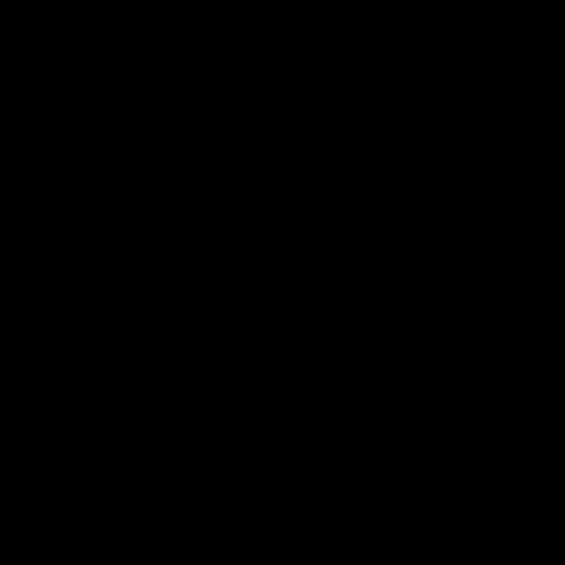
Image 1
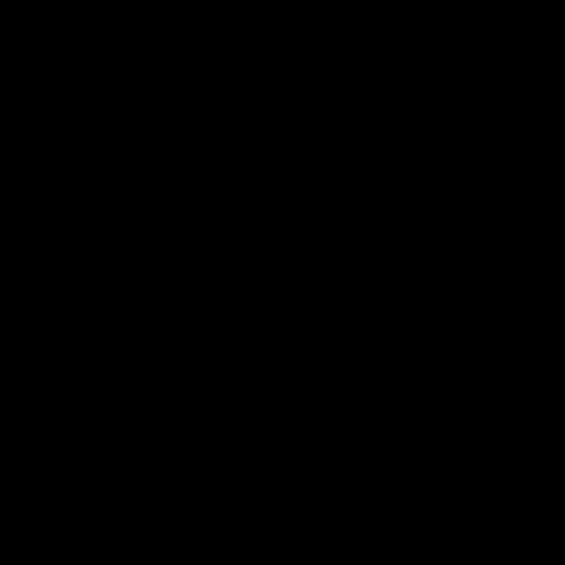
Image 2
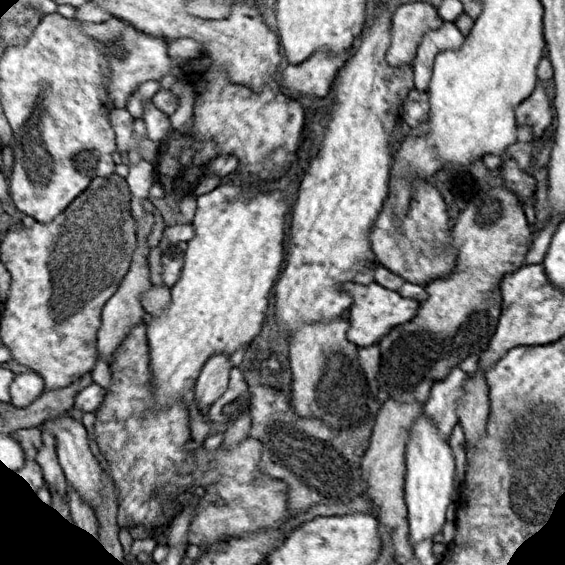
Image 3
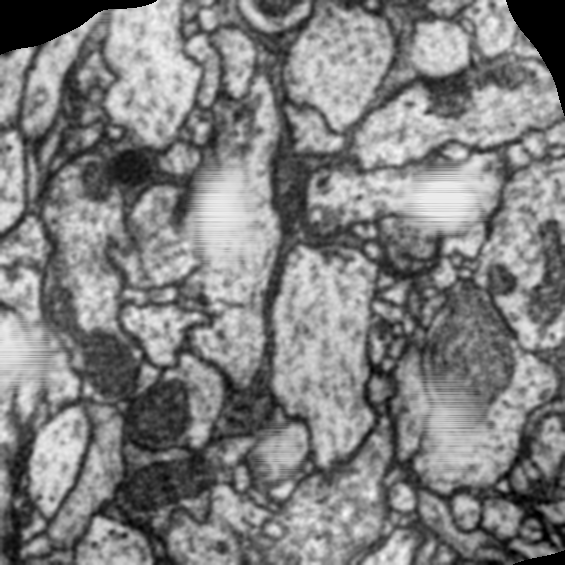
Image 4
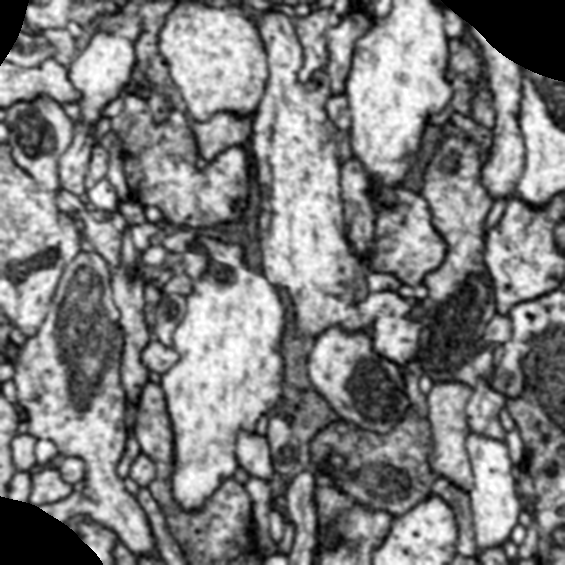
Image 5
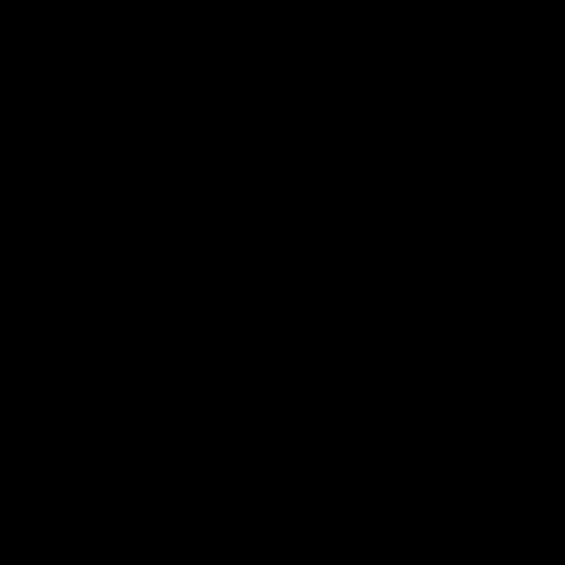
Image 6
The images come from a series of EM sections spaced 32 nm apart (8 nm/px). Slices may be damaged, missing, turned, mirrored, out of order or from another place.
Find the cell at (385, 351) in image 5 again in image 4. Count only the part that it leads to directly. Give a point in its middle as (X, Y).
(161, 331)

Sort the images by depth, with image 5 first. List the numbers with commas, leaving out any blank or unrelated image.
5, 3, 4

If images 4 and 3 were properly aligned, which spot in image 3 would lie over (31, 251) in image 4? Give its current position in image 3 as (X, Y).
(522, 293)

